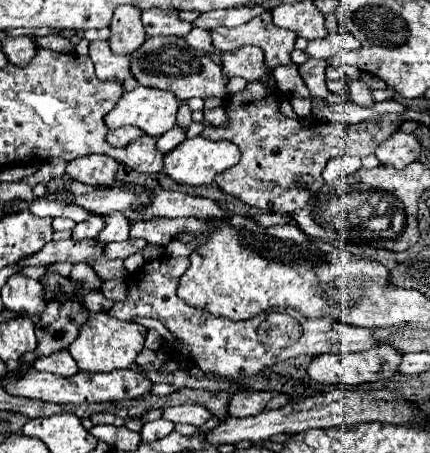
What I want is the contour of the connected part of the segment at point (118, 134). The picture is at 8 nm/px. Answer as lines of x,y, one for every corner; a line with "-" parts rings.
128,125
128,127
120,127
120,129
114,129
114,131
108,131
108,143
114,145
114,147
124,147
124,145
134,143
142,135
146,135
142,129
136,129
136,127

